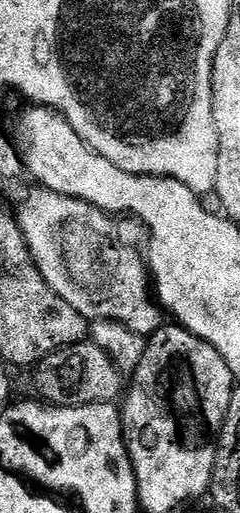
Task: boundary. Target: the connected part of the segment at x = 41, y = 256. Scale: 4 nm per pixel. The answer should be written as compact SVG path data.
M35 187L20 203L17 220L45 283L88 322L116 321L144 335L164 324L164 314L149 292L149 270L141 252L145 229L134 217L112 215L81 199Z

